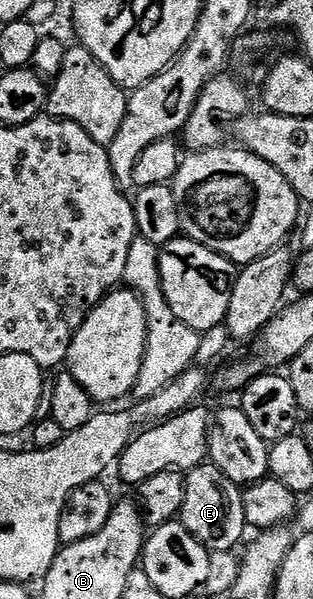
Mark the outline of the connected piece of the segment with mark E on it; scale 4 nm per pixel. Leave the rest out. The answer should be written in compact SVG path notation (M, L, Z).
M207 462L191 468L186 472L180 522L212 554L230 552L238 543L243 543L242 535L248 532L242 494L243 489L236 482L232 482L232 478L224 475L215 464Z

